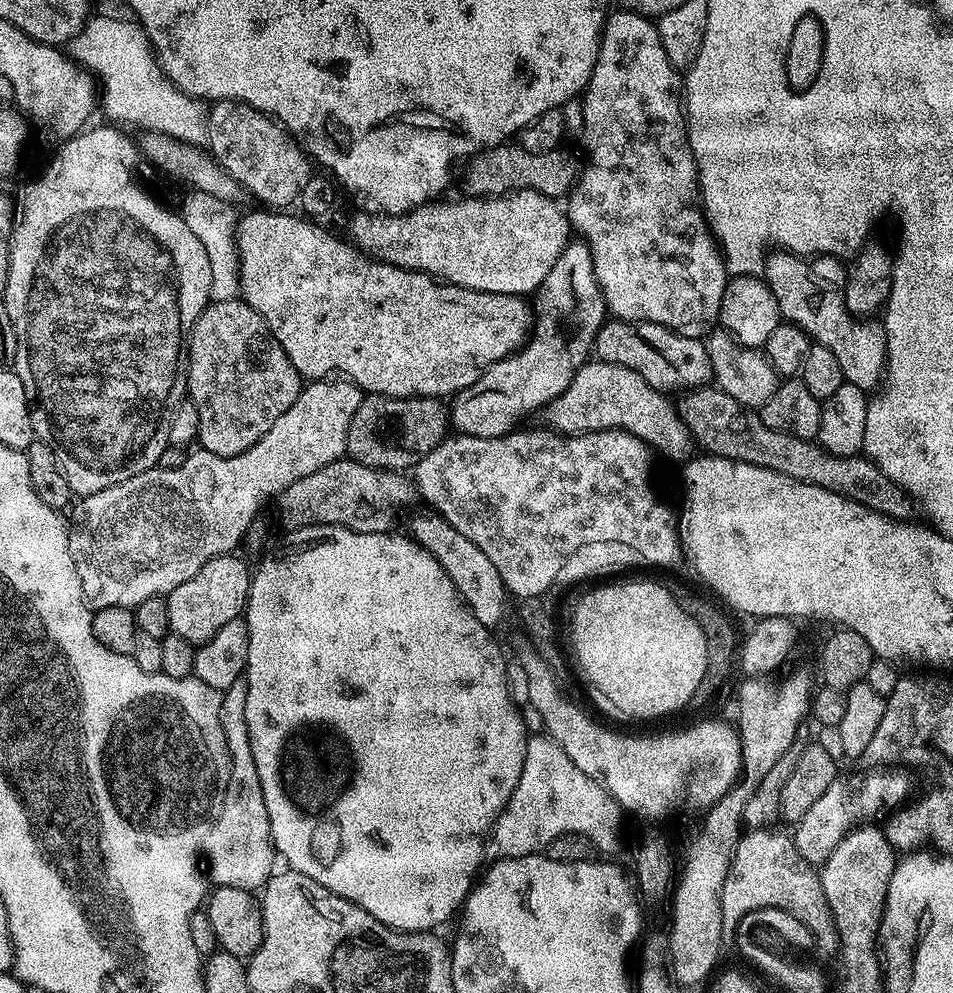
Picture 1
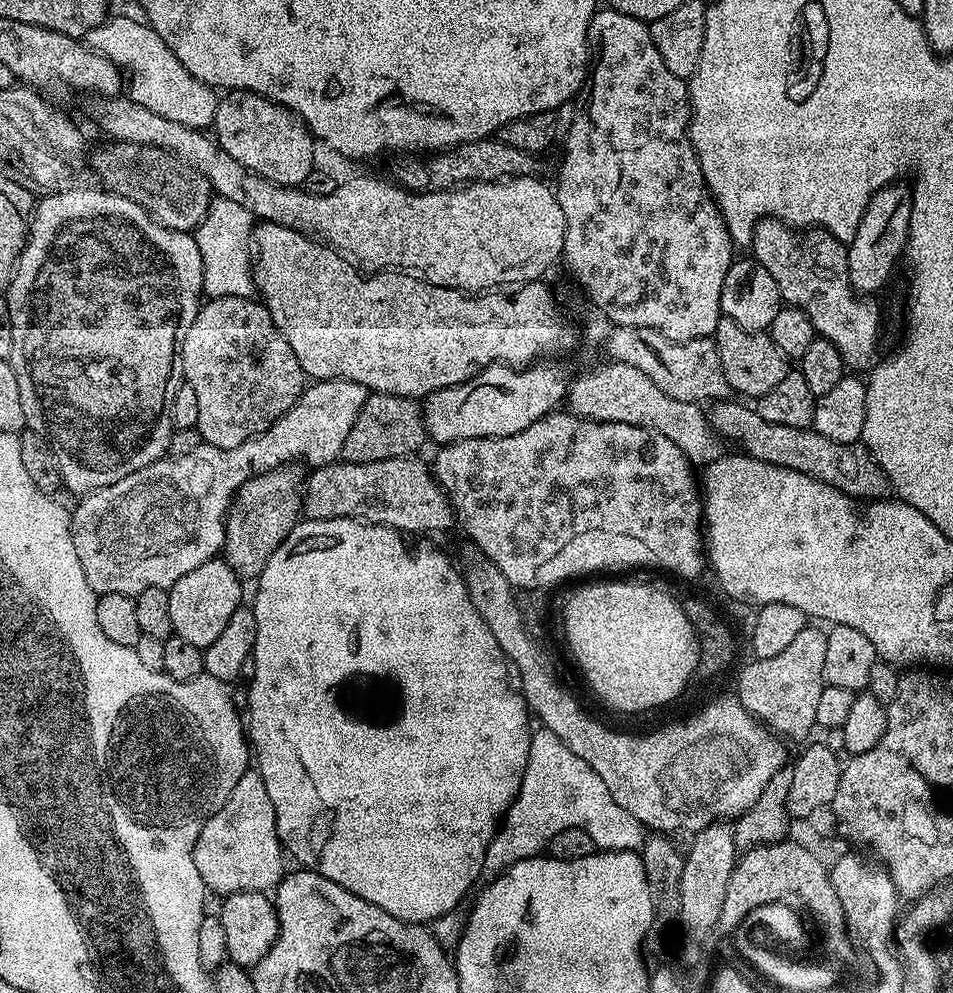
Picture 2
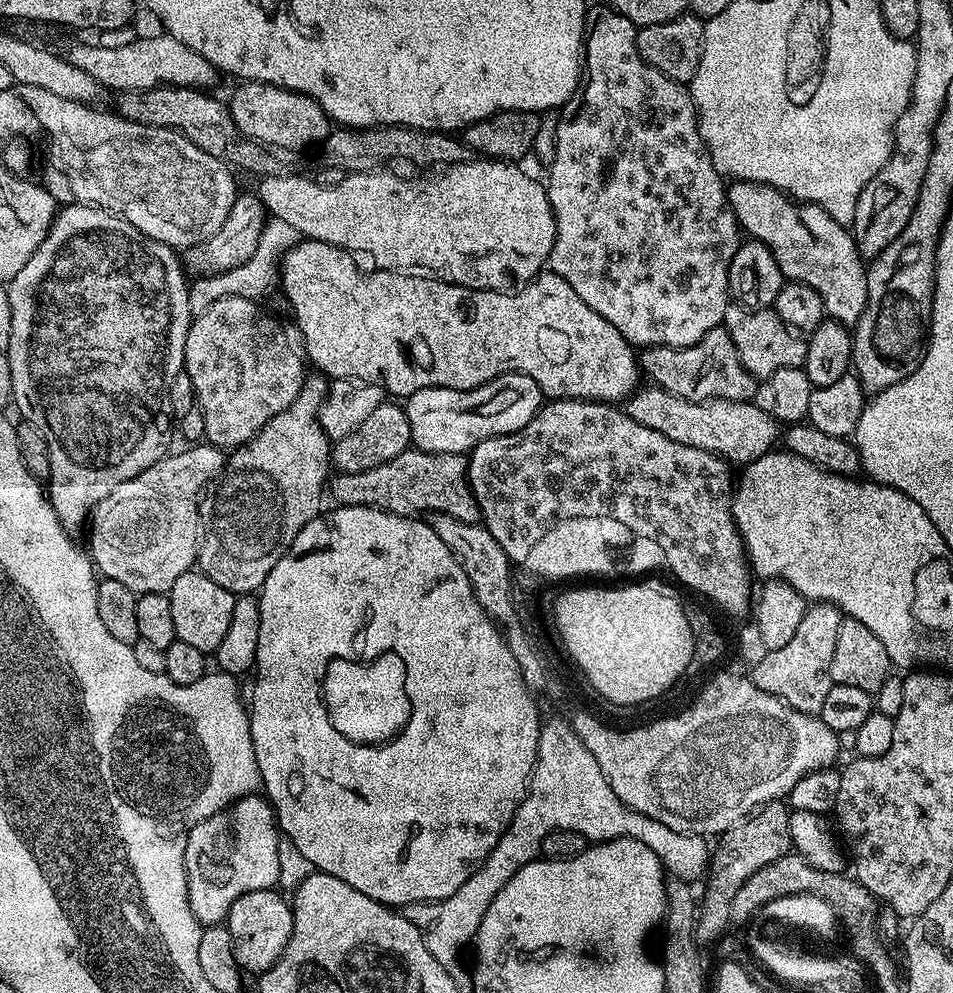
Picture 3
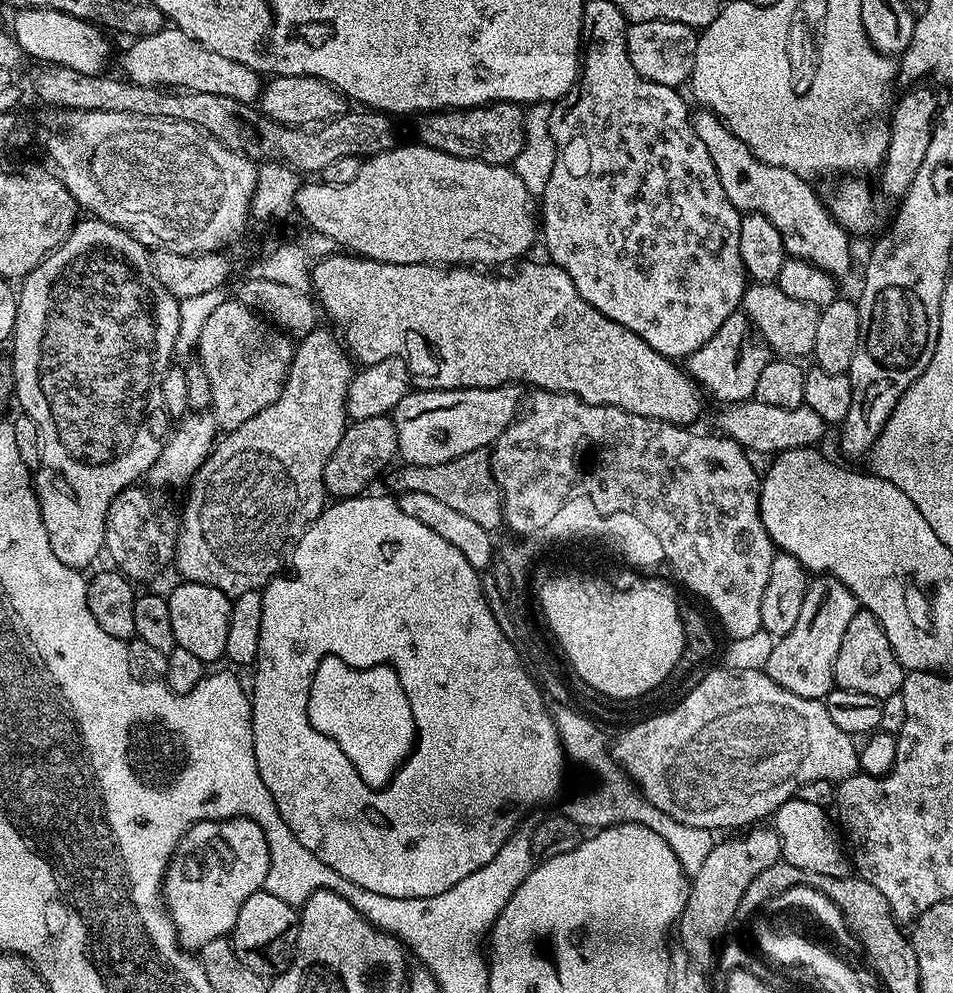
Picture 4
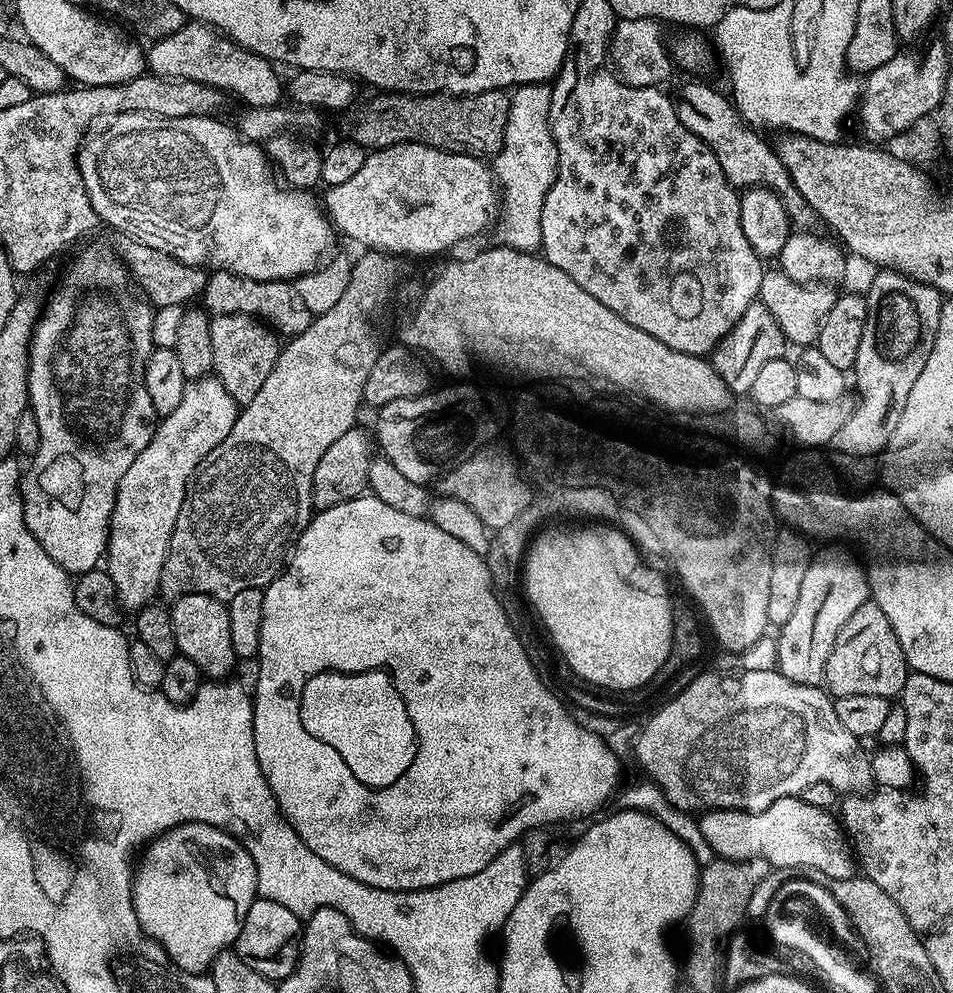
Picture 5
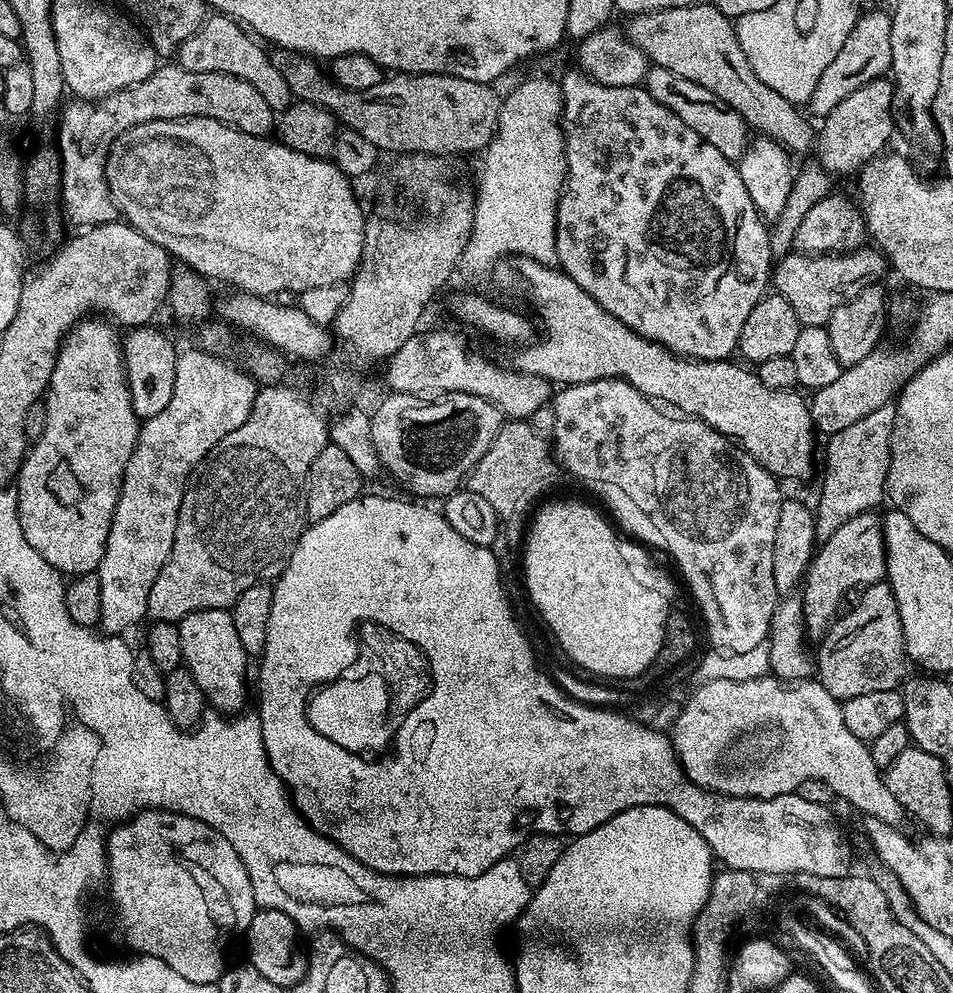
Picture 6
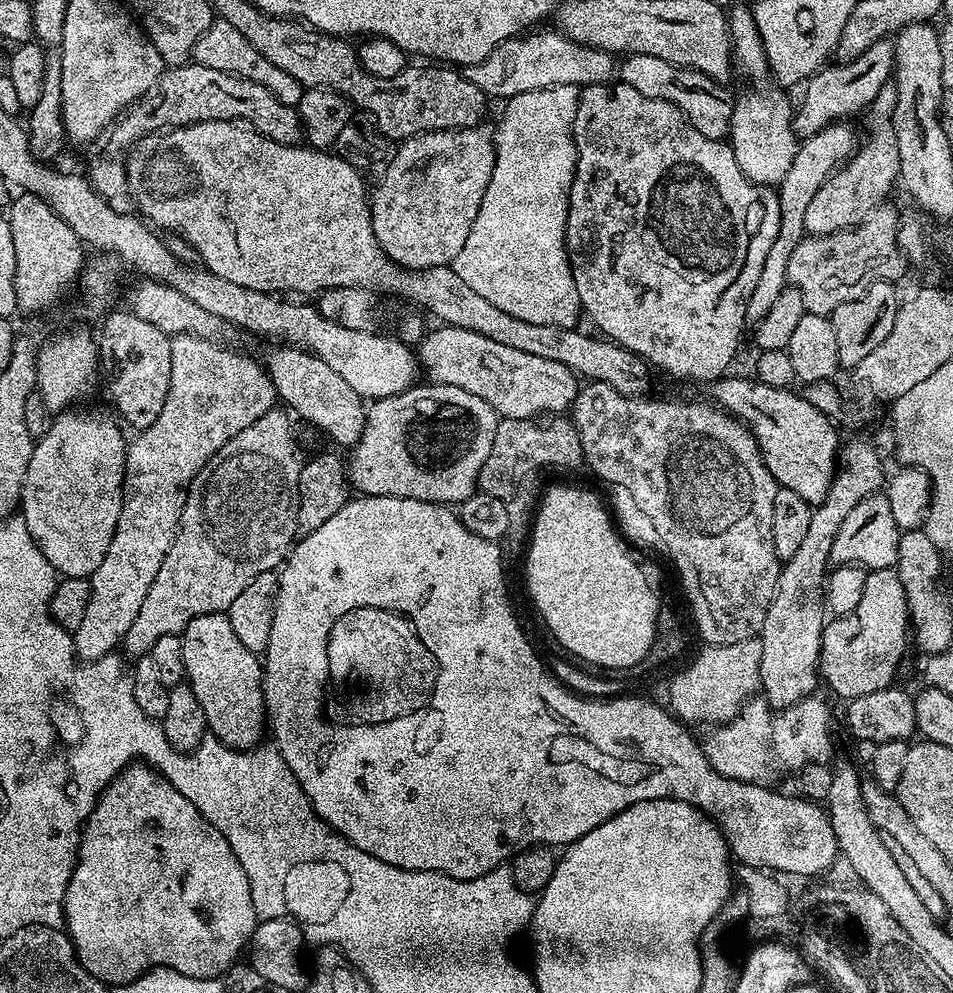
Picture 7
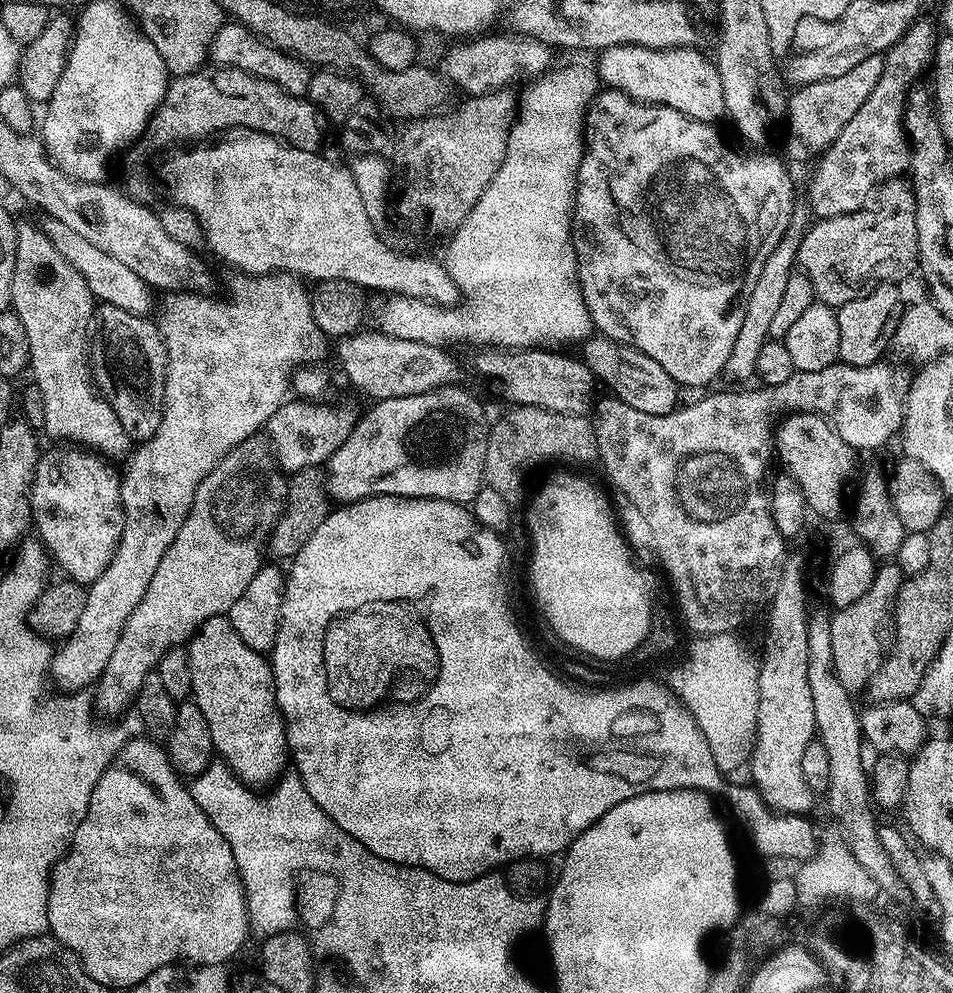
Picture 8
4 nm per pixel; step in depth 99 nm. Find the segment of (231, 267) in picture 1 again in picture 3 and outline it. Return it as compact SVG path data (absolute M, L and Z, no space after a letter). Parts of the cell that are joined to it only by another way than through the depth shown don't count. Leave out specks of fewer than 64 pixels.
M271 217L265 221L265 227L260 235L258 247L251 258L242 266L236 266L234 270L224 271L220 275L197 277L189 285L189 306L194 316L204 313L214 302L224 297L244 297L247 300L258 300L278 280L279 263L285 253L292 249L301 240L301 235L294 226L288 225L282 219Z

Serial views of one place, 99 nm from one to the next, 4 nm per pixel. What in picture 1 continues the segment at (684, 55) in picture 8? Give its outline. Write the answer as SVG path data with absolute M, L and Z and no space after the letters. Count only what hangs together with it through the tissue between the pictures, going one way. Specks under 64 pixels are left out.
M776 250L765 259L762 276L778 302L781 317L802 329L809 341L826 346L826 350L838 358L838 366L842 366L847 383L858 386L866 394L871 393L871 388L881 387L888 362L888 339L884 325L863 322L850 315L844 297L848 273L837 257L817 256L809 262L805 257L795 256L787 250Z

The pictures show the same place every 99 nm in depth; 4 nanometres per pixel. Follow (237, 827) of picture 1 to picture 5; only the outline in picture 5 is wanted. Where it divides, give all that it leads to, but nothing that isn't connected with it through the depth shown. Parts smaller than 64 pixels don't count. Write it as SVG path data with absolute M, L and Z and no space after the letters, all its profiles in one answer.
M180 824L163 832L143 849L134 868L132 901L140 929L159 940L183 972L207 973L217 954L235 945L246 910L257 898L256 867L247 847L232 833L209 824Z

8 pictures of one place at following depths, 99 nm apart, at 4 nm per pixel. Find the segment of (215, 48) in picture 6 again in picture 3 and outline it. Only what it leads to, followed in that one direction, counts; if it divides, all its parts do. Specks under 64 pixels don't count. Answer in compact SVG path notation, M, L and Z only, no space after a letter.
M167 34L134 38L126 46L102 46L92 44L72 44L66 51L66 58L78 70L86 70L90 78L100 83L101 89L113 88L113 93L142 92L157 86L175 86L208 90L218 77L218 70L202 54L190 50L182 42Z

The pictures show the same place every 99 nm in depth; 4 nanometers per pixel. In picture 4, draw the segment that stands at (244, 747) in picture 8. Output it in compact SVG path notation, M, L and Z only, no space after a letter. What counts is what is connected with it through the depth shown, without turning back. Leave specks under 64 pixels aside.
M185 580L177 585L177 588L166 596L170 606L170 623L174 625L176 647L190 650L190 654L195 654L205 666L212 666L215 660L223 661L226 633L230 630L232 600L222 590L206 586L202 582Z

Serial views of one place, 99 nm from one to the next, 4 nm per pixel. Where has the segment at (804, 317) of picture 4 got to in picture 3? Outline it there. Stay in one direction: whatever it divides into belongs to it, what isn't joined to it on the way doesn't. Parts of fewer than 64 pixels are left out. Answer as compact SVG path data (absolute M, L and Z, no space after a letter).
M735 302L729 303L722 327L728 331L742 366L751 376L763 378L783 368L803 368L808 345L801 333L791 329L778 318L775 310L757 308L755 310Z

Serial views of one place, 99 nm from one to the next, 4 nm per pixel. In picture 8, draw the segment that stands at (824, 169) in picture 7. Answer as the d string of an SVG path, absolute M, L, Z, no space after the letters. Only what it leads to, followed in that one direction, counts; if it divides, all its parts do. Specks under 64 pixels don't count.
M794 218L788 223L786 234L774 246L773 253L766 260L766 266L762 266L762 274L758 274L758 282L754 282L754 290L750 290L750 298L744 301L742 312L742 326L738 330L738 338L734 338L734 346L730 349L730 355L726 357L726 366L722 376L728 380L752 380L756 375L754 365L758 359L758 353L762 346L770 338L770 325L774 314L780 308L781 299L786 291L790 274L797 267L800 255L800 243L806 231L806 224L800 218Z

